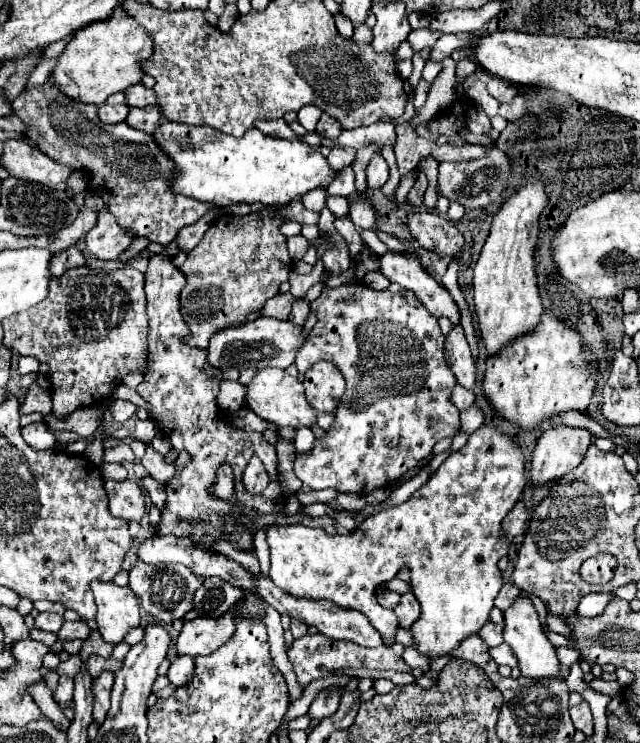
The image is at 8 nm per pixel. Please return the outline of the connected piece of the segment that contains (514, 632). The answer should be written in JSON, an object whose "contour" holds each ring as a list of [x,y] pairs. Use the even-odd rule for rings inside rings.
{"contour":[[[519,594],[513,604],[503,612],[505,614],[505,628],[503,628],[503,640],[513,648],[515,656],[519,658],[519,670],[527,678],[545,678],[545,676],[559,676],[559,660],[555,646],[547,640],[547,636],[541,630],[537,610],[527,594]]]}

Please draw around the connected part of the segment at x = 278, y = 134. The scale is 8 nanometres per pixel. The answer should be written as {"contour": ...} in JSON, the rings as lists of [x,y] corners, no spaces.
{"contour":[[[257,120],[255,128],[261,130],[267,136],[273,138],[285,138],[285,140],[299,140],[299,136],[287,126],[285,120]]]}

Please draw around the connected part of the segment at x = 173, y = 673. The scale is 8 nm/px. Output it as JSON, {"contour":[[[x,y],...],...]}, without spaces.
{"contour":[[[177,656],[169,668],[169,680],[175,686],[185,686],[195,674],[195,662],[189,656]]]}

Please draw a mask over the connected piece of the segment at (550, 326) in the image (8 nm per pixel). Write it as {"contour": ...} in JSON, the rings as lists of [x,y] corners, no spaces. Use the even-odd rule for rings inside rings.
{"contour":[[[543,312],[535,330],[487,358],[483,390],[499,416],[533,428],[563,410],[585,410],[599,378],[599,358],[585,350],[581,336],[555,314]]]}

